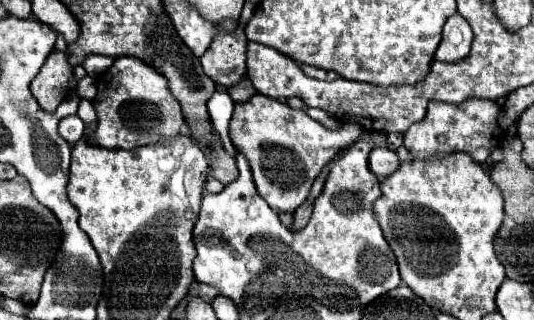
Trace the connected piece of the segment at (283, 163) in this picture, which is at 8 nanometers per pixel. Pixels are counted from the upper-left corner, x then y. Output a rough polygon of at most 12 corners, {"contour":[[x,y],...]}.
{"contour":[[260,93],[230,139],[258,193],[294,213],[362,127],[326,129]]}

